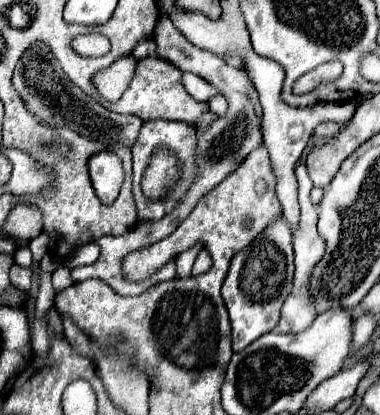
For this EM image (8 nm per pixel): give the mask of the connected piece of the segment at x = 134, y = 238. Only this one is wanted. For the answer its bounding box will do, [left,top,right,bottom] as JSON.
[72,16,262,296]

